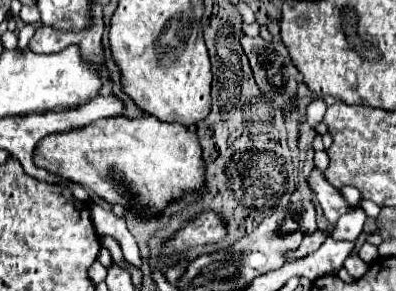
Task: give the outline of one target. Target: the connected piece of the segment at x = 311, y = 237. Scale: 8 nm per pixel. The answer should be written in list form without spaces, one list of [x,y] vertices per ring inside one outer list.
[[[315,231],[315,233],[309,233],[309,235],[305,235],[305,239],[303,239],[303,243],[301,243],[301,247],[297,249],[297,251],[291,251],[289,253],[289,261],[293,261],[293,259],[299,259],[299,257],[305,257],[305,255],[309,255],[309,253],[313,253],[313,251],[317,251],[321,245],[323,245],[323,241],[329,237],[329,233],[323,233],[323,231]]]

